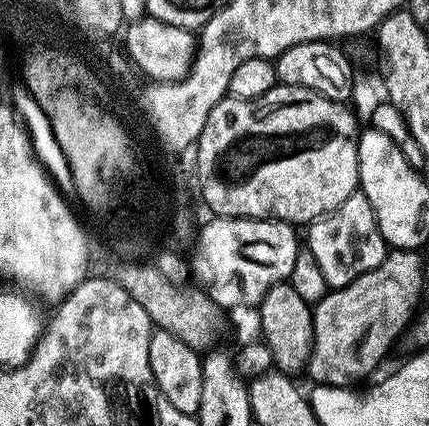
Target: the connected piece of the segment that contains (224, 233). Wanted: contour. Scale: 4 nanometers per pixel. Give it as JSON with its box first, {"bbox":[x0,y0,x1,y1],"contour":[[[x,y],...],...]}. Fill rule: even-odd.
{"bbox":[203,217,301,308],"contour":[[[211,217],[203,227],[203,259],[207,262],[207,275],[211,278],[209,294],[218,308],[254,308],[265,297],[274,283],[290,280],[293,261],[301,250],[301,239],[295,236],[296,228],[289,223],[269,219],[232,219],[230,217]]]}

